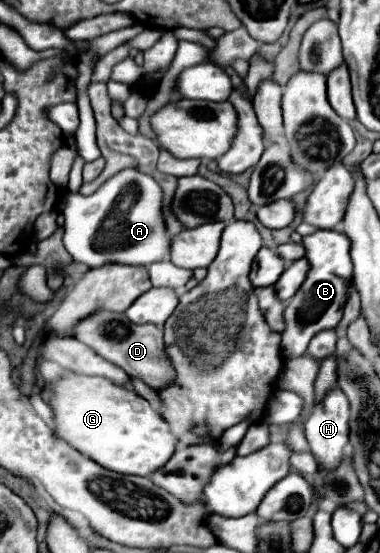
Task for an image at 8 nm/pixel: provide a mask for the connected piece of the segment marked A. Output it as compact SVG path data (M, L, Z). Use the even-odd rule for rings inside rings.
M135 168L121 170L91 196L67 194L63 216L63 244L67 252L73 260L83 262L89 268L107 262L149 266L169 254L171 238L161 216L161 188L151 176Z

